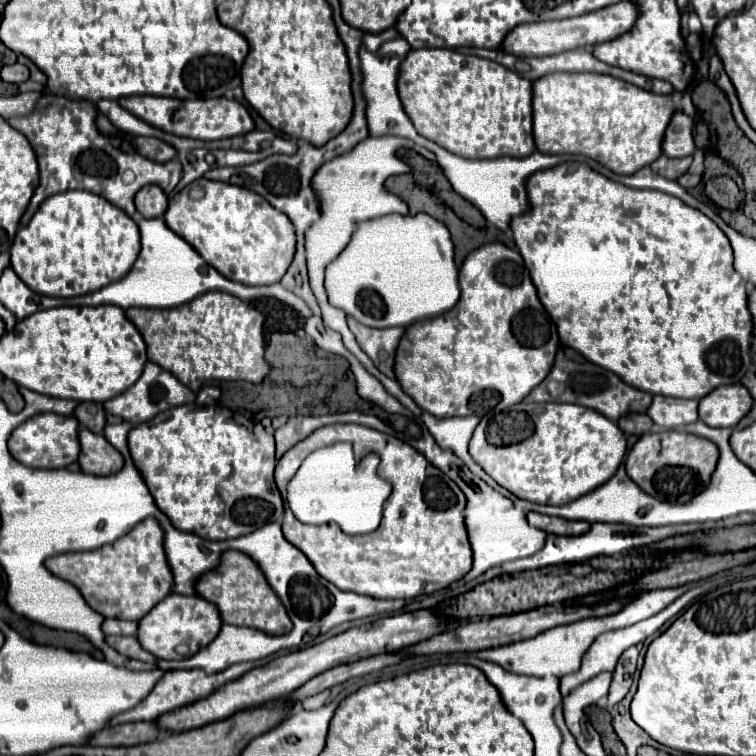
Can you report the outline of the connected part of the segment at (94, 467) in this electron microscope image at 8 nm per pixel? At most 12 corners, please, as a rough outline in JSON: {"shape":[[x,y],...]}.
{"shape":[[83,427],[83,473],[113,475],[123,457],[103,435]]}

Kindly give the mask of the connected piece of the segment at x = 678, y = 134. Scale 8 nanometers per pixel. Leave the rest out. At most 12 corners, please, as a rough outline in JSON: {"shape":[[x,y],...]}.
{"shape":[[675,113],[665,133],[663,155],[687,157],[697,147],[693,118]]}

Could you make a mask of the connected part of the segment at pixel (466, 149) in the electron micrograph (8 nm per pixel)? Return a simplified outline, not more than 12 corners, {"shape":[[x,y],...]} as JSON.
{"shape":[[417,49],[397,89],[419,135],[459,157],[535,151],[533,83]]}

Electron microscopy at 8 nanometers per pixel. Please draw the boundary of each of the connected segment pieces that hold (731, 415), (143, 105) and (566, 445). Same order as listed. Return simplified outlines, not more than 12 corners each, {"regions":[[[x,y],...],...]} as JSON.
{"regions":[[[721,385],[699,401],[709,427],[733,427],[753,407],[745,385]],[[121,97],[139,119],[181,137],[215,141],[255,129],[221,99]],[[521,401],[469,453],[519,499],[565,505],[625,461],[595,409]]]}

